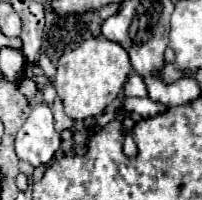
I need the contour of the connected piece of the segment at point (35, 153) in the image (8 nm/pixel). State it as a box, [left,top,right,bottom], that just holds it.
[16,104,60,166]

